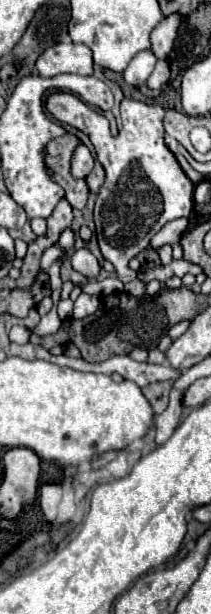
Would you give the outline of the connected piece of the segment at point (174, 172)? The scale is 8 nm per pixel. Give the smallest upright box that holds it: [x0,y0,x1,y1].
[46,93,194,283]

